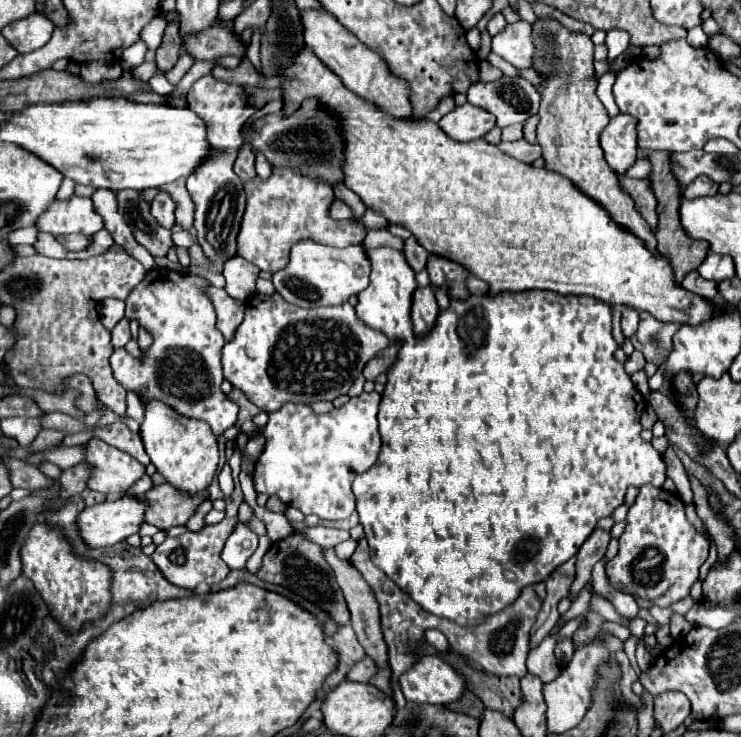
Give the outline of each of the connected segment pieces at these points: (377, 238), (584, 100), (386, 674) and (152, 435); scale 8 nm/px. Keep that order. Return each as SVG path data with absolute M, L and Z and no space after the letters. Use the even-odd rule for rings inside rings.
M382 229L382 231L368 231L366 239L364 239L366 247L368 249L374 249L374 247L392 247L392 249L402 249L404 247L404 241L394 237L390 231Z
M538 19L534 27L536 39L536 59L534 69L548 75L550 79L542 87L542 105L540 105L540 123L538 123L538 145L542 147L544 167L554 171L574 183L584 195L602 205L608 215L626 231L634 233L644 241L644 247L650 253L656 253L656 237L640 213L634 209L632 199L624 195L618 185L618 175L608 167L602 147L600 133L608 125L610 117L596 97L596 79L594 79L594 45L588 35L572 33L564 29L554 19Z
M322 549L324 551L324 557L328 561L328 565L334 569L336 573L336 581L340 585L340 589L344 591L344 597L346 597L346 603L348 603L348 609L352 613L352 627L358 635L358 641L360 645L364 647L366 655L376 663L378 671L376 675L368 681L370 685L374 685L376 689L380 689L382 693L386 693L388 697L392 697L392 671L390 671L390 665L388 665L388 647L384 643L384 635L382 635L382 629L380 629L380 611L378 611L378 601L374 597L374 591L370 589L370 585L364 581L364 577L360 575L360 571L356 571L356 567L352 567L352 563L346 563L346 561L340 561L334 553L334 549Z
M148 403L140 427L140 437L150 461L154 463L156 471L166 479L166 483L186 495L200 495L210 487L218 469L220 455L216 437L212 435L208 423L184 419L164 403Z

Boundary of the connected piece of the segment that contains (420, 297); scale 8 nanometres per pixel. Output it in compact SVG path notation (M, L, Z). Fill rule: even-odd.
M432 287L416 289L414 303L412 303L412 323L414 323L416 337L422 337L432 331L438 313L440 313L440 309L438 309Z

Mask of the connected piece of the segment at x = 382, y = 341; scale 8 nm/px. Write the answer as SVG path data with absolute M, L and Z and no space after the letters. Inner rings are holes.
M256 293L246 303L246 317L234 339L222 349L224 379L228 379L236 389L242 389L246 397L266 413L278 411L284 403L312 405L316 401L334 401L336 397L348 393L352 383L362 375L364 365L388 345L388 337L380 331L370 331L358 319L350 303L302 309L284 301L280 293Z

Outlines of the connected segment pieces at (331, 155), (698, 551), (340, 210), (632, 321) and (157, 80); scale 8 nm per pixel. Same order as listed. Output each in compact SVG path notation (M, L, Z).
M304 101L300 111L296 111L292 117L282 117L278 115L266 115L258 119L248 131L244 131L244 139L252 143L254 149L260 149L266 159L274 167L298 167L304 175L310 177L320 177L328 181L330 185L344 181L342 173L342 157L344 157L344 141L340 137L338 121L324 113L316 101Z
M648 483L640 487L636 503L628 511L628 527L620 537L620 551L606 563L606 575L612 587L632 595L642 609L652 605L670 607L688 597L708 549L710 543L704 533L686 519L682 499Z
M336 199L336 201L332 203L330 215L332 215L334 219L346 219L346 217L352 217L352 211L350 211L350 207L348 207L344 201Z
M626 309L626 311L622 313L620 325L622 325L624 337L632 337L632 335L636 333L636 327L638 327L638 313L636 313L634 309Z
M156 73L150 81L150 87L156 91L156 93L160 93L160 95L166 95L166 93L172 93L172 83L164 77L164 73Z

